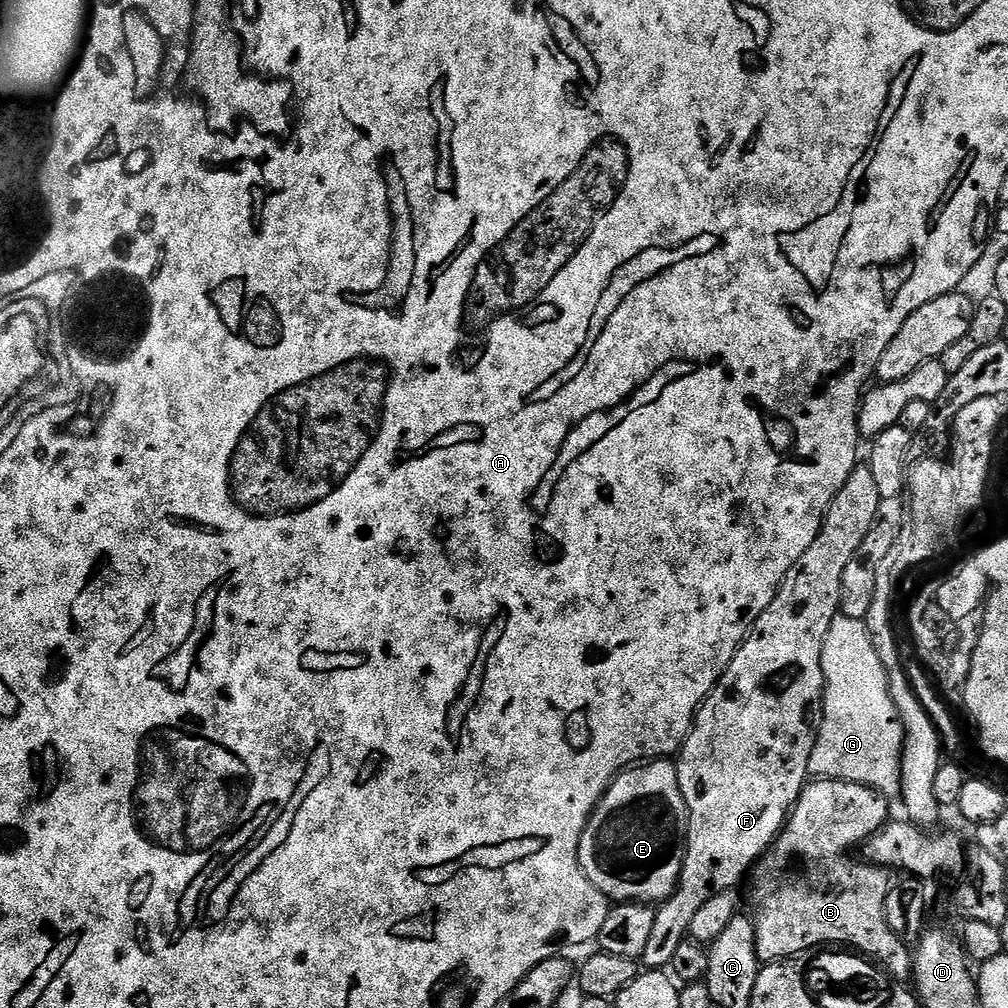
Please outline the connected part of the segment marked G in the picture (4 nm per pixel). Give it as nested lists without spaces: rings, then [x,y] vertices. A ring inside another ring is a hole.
[[[837,615],[830,626],[830,630],[824,639],[822,646],[822,670],[824,671],[824,695],[822,697],[822,708],[824,704],[824,721],[818,724],[816,732],[816,744],[812,748],[812,757],[808,763],[809,773],[816,778],[827,778],[829,780],[850,780],[853,784],[864,784],[868,788],[874,788],[881,794],[894,794],[900,792],[900,755],[904,749],[904,722],[900,719],[900,711],[896,708],[896,703],[892,701],[892,692],[888,688],[888,670],[883,662],[878,658],[878,650],[874,646],[872,636],[868,633],[868,625],[858,618],[846,618]]]

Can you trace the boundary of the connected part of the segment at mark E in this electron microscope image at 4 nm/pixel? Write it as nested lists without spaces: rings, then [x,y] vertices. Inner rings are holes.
[[[657,758],[620,773],[604,791],[584,836],[580,839],[580,864],[584,872],[612,902],[663,902],[676,893],[686,851],[688,807],[678,786],[676,765],[671,759]]]

